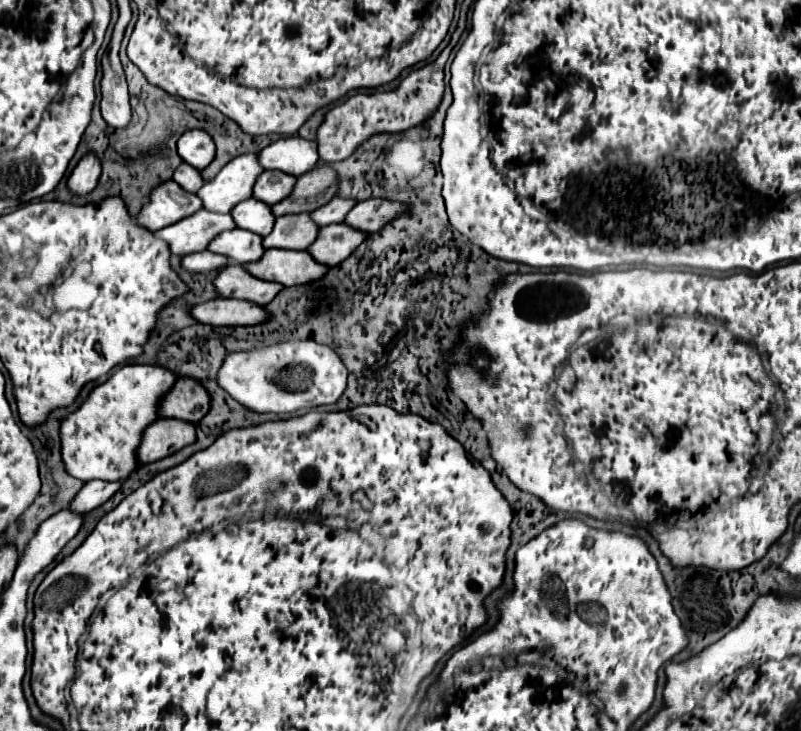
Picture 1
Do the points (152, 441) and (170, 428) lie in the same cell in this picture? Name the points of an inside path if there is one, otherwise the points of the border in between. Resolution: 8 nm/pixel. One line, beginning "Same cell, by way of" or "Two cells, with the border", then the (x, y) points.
Same cell, by way of (160, 431)

